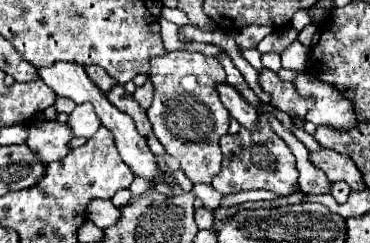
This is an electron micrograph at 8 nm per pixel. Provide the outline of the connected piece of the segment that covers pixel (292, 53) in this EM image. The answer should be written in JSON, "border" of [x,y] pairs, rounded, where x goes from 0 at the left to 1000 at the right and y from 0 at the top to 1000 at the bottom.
{"border":[[[800,165],[795,181],[784,181],[762,214],[762,280],[773,280],[773,288],[822,288],[832,222],[838,222],[838,198],[827,198],[816,173]]]}

